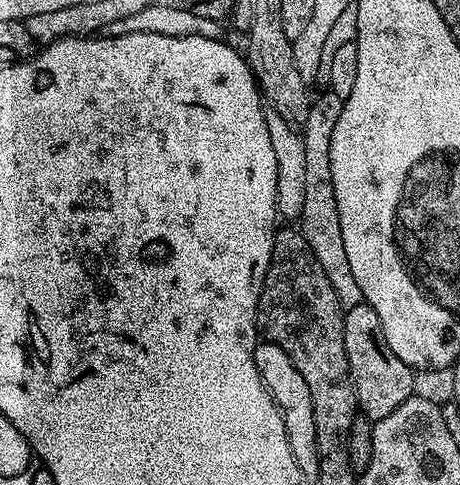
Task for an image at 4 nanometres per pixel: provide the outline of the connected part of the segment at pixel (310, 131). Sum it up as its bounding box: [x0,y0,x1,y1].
[300,92,363,309]

